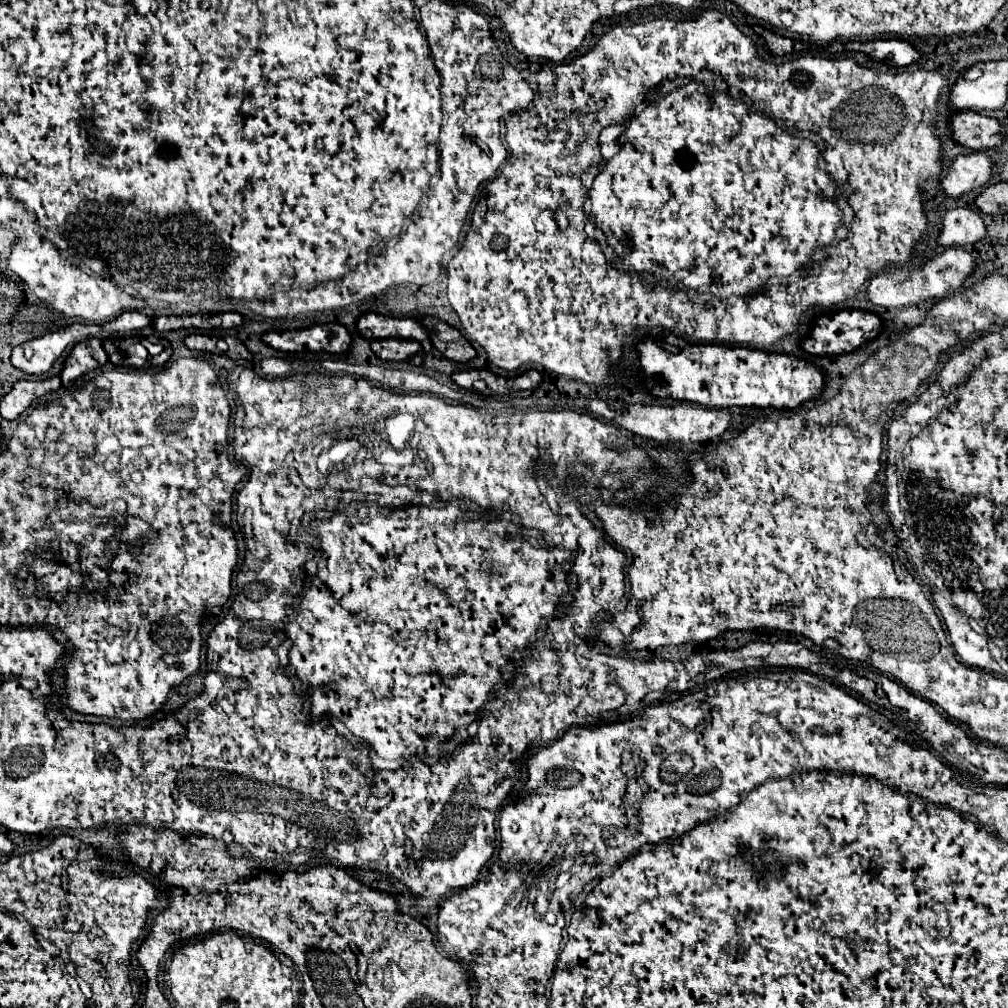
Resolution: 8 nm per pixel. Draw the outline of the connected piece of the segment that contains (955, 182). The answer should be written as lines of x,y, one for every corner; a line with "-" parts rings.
970,152
956,156
950,172
942,180
942,190
948,196
960,196
972,190
980,190
992,178
994,164
984,152

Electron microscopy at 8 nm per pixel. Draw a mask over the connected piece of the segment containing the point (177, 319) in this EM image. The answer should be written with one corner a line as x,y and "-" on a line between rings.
158,316
152,318
152,326
158,332
166,332
166,330
182,330
182,328
192,328
198,324
198,318
192,316

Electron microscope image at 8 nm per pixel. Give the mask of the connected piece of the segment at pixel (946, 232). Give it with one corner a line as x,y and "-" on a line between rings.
970,208
948,210
942,220
942,232
938,242
942,246
968,246
976,244
986,236
986,224
980,212

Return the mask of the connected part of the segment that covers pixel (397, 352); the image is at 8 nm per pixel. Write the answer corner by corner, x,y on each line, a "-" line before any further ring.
386,338
386,340
372,340
372,350
380,360
396,360
404,362
418,354
422,346
416,340
398,340
398,338

